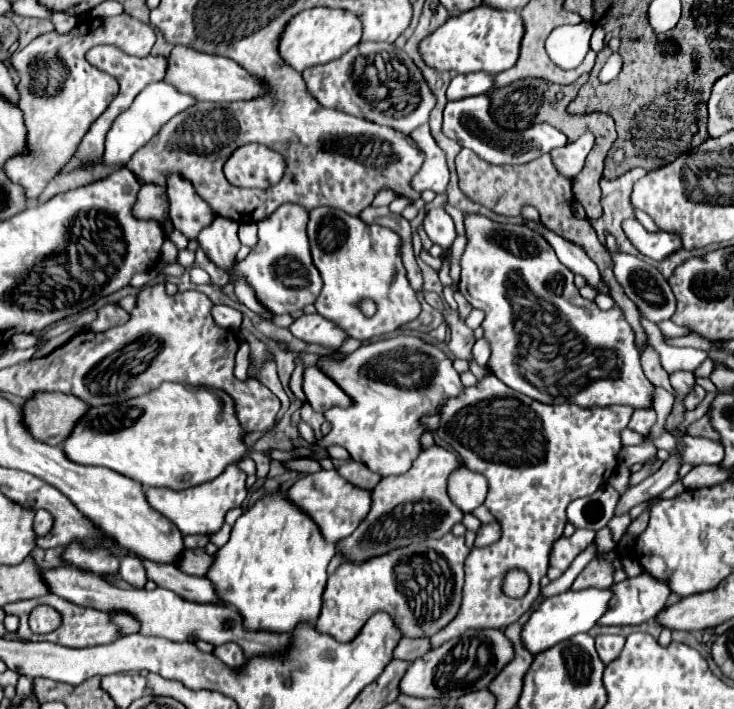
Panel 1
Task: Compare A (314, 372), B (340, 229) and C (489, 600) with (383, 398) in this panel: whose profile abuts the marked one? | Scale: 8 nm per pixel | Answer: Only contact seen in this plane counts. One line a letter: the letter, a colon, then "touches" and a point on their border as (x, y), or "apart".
A: touches (340, 390)
B: touches (380, 337)
C: touches (449, 398)

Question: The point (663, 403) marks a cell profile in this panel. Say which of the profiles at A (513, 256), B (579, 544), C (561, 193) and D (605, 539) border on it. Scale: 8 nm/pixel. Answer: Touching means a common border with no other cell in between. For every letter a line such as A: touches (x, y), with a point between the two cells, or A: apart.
A: touches (652, 397)
B: apart
C: touches (665, 389)
D: apart

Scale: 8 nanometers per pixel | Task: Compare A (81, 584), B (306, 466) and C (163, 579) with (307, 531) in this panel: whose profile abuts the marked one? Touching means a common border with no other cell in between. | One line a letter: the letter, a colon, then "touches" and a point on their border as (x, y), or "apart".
A: touches (253, 630)
B: apart
C: touches (215, 590)

